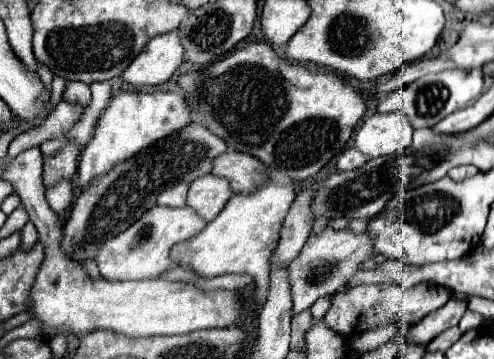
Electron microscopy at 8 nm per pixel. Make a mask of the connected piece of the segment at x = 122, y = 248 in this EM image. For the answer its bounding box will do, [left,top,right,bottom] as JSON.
[96,206,206,280]

